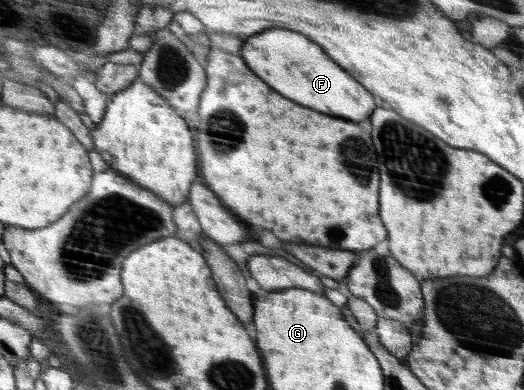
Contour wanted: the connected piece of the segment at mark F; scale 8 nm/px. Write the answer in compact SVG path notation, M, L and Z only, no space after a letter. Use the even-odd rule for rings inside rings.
M270 29L262 35L254 35L243 43L240 57L278 93L284 93L284 97L292 97L292 101L300 101L300 105L308 105L310 109L328 113L330 117L364 121L372 115L376 107L372 95L356 79L352 79L342 67L338 67L322 51L320 45L312 43L308 37L296 31Z

